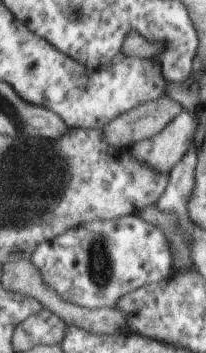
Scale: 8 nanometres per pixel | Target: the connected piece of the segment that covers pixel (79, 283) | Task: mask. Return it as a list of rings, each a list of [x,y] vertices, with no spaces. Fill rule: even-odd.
[[[138,214],[83,224],[42,243],[30,259],[42,271],[47,285],[65,301],[88,308],[114,308],[120,299],[176,273],[164,231]]]

